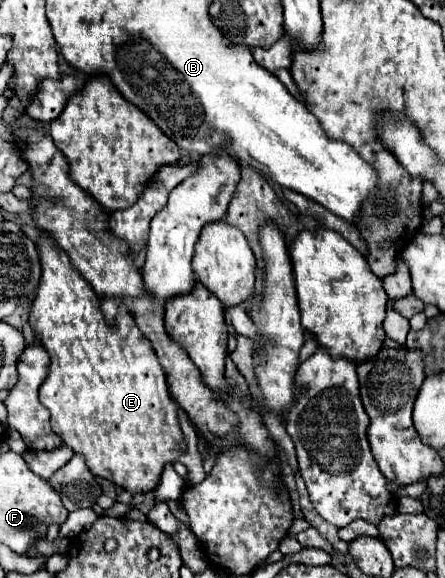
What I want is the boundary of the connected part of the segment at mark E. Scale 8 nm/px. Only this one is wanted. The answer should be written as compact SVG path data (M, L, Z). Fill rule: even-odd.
M41 231L39 239L37 239L37 251L39 251L39 259L41 259L41 279L39 279L39 287L35 293L35 299L31 303L31 313L29 313L29 325L33 327L39 343L43 343L45 351L49 353L51 365L49 365L49 375L43 381L41 389L39 389L39 401L43 403L43 407L49 409L51 413L51 427L53 431L63 439L65 445L69 445L75 453L83 453L87 467L91 469L93 475L103 477L113 481L115 485L131 491L131 493L139 493L139 491L151 491L157 487L157 481L161 477L163 471L163 463L175 463L179 459L179 453L185 449L185 439L183 433L179 429L177 423L177 411L175 411L175 401L169 397L169 387L167 387L167 379L165 379L165 371L159 365L159 359L151 347L151 343L141 335L141 331L135 325L133 315L127 311L127 307L119 307L115 323L109 325L105 323L103 311L99 307L99 297L95 295L95 291L91 291L91 285L83 279L83 275L79 275L79 271L75 271L71 267L71 261L67 259L67 255L63 251L59 251L59 247L55 247L55 241L47 235L47 231Z

